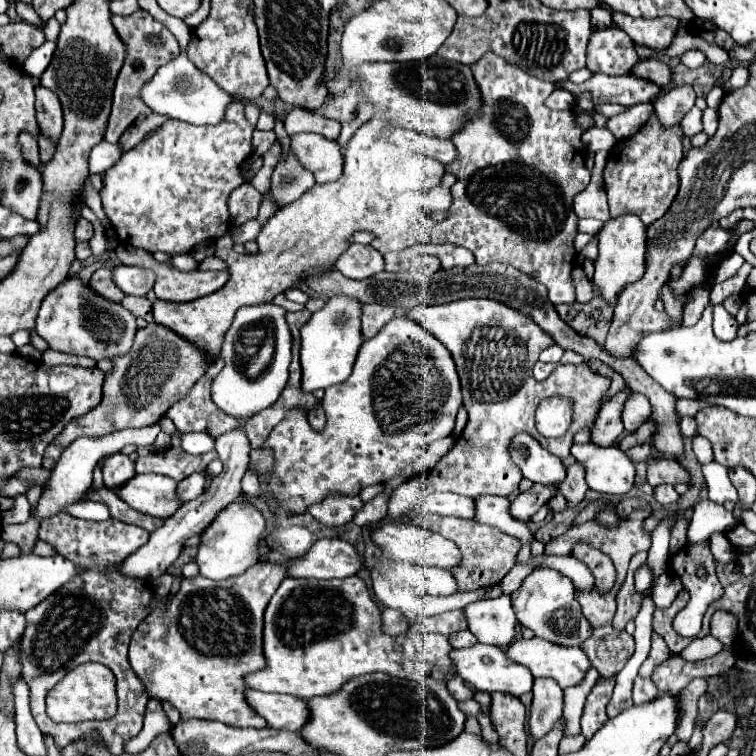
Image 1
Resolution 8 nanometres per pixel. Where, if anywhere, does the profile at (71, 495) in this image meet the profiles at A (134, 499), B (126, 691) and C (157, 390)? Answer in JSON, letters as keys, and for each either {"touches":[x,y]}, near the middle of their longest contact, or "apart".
{"A":"apart","B":{"touches":[52,517]},"C":{"touches":[100,435]}}

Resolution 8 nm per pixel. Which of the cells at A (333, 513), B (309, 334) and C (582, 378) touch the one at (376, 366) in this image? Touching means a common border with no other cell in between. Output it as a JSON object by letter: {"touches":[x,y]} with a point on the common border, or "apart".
{"A":{"touches":[330,493]},"B":{"touches":[351,370]},"C":{"touches":[445,347]}}

